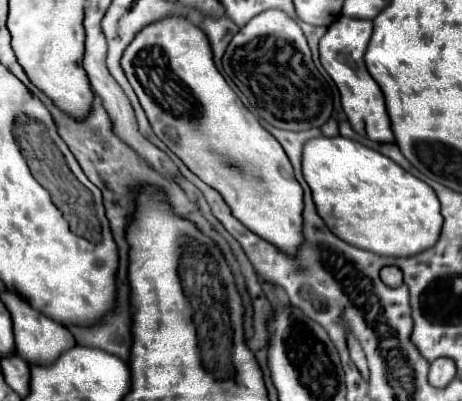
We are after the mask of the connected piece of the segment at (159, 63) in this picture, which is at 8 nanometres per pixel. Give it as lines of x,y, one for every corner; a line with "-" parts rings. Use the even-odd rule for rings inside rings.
169,17
139,31
139,35
125,49
121,67
129,79
139,103
155,131
155,135
209,187
221,193
229,205
233,217
237,217
247,229
277,245
283,251
295,253
303,243
301,235
301,209
303,189
293,175
293,167
277,143
277,139
261,127
257,117
241,103
235,91
227,85
217,71
211,55
209,41
201,29
185,19

